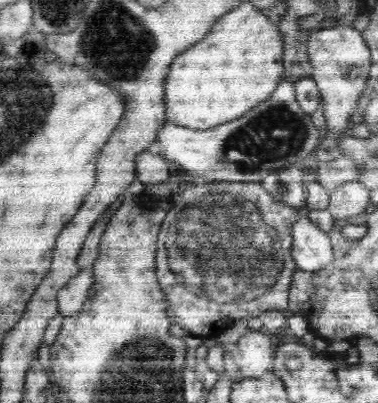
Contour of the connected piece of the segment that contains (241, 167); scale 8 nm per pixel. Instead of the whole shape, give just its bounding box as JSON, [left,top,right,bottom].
[152,75,323,182]

